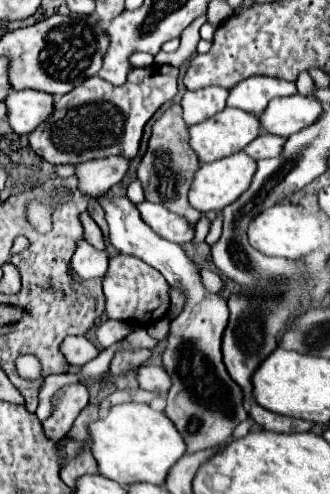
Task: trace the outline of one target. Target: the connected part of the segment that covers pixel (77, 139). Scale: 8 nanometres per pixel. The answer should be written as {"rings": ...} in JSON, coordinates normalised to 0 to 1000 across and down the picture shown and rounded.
{"rings":[[[445,134],[445,138],[403,138],[385,166],[373,174],[342,174],[318,162],[306,162],[300,154],[282,154],[270,162],[258,162],[245,174],[233,174],[221,186],[185,194],[167,202],[167,223],[161,231],[112,255],[112,263],[100,263],[88,271],[88,291],[94,300],[148,332],[173,336],[173,332],[245,332],[264,324],[288,324],[288,320],[324,320],[324,316],[385,316],[391,324],[409,320],[409,312],[421,308],[421,283],[433,275],[433,259],[445,251],[445,243],[488,219],[488,211],[512,206],[530,190],[536,190],[536,138],[524,134]]]}

